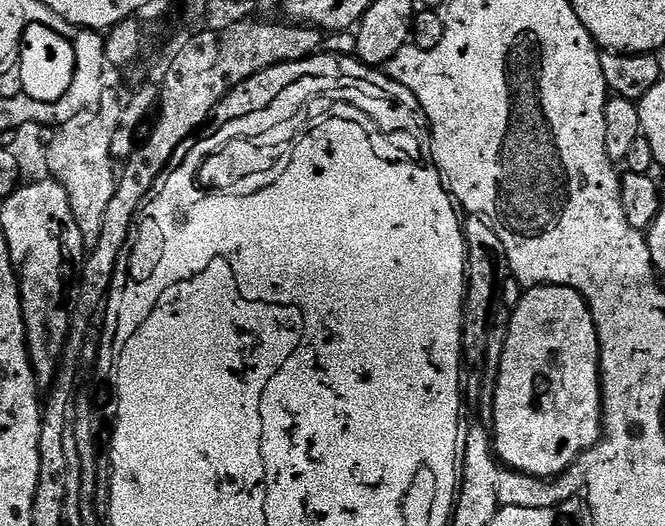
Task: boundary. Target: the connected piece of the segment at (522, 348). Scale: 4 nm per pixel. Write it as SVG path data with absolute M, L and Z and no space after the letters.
M561 284L529 287L509 316L508 333L500 348L500 369L496 372L496 397L492 400L492 446L505 469L548 482L551 476L562 475L571 464L573 467L602 435L598 330L583 296Z

